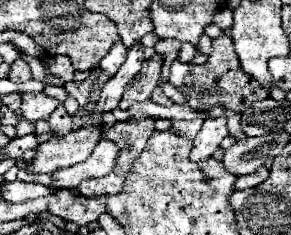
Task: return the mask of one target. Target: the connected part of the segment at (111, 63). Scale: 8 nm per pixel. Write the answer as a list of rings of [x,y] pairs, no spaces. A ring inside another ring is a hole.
[[[118,40],[112,48],[110,48],[110,52],[102,58],[102,62],[100,62],[100,68],[102,68],[102,72],[106,74],[106,76],[114,76],[116,72],[118,72],[118,68],[120,68],[120,64],[124,64],[124,56],[126,56],[126,46],[122,44],[122,40]]]

